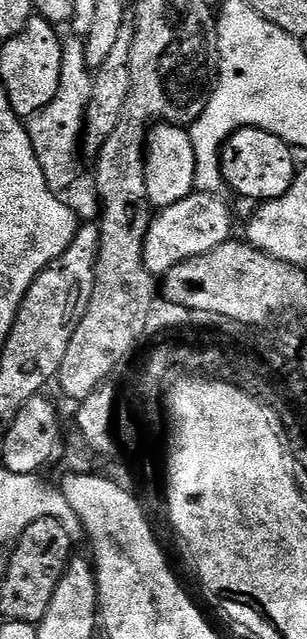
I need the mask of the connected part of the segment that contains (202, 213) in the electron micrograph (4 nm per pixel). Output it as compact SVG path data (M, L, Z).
M193 193L174 205L159 208L153 214L144 242L144 264L151 275L163 277L187 259L208 254L233 238L232 215L222 200L220 195Z

